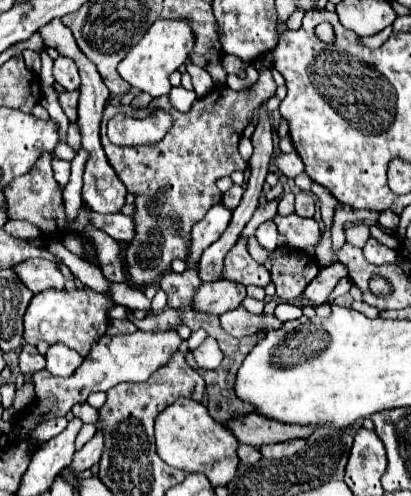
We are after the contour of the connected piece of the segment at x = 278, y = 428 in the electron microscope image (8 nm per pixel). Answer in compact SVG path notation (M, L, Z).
M248 413L246 417L234 417L234 421L228 421L226 427L234 433L234 437L240 443L252 447L260 447L266 443L282 443L296 437L310 437L312 433L312 427L270 421L262 415L258 417L258 413Z

